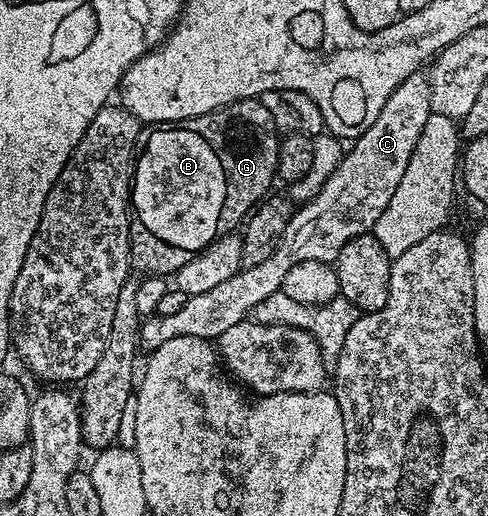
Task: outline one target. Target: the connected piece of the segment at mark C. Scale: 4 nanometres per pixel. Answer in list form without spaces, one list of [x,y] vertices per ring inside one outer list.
[[[427,73],[406,76],[406,80],[394,88],[390,100],[386,100],[386,108],[378,112],[378,120],[374,120],[374,124],[370,124],[370,128],[347,147],[334,176],[330,176],[319,192],[293,213],[286,224],[286,232],[273,245],[270,256],[266,256],[262,264],[240,269],[230,276],[230,280],[222,280],[222,284],[210,288],[210,292],[189,296],[186,304],[171,316],[155,313],[145,317],[140,324],[139,345],[151,352],[177,336],[219,340],[226,328],[245,321],[255,306],[280,294],[282,280],[286,280],[294,264],[302,264],[302,260],[335,263],[338,252],[342,252],[347,242],[375,231],[378,216],[386,212],[390,196],[398,192],[398,184],[406,173],[406,164],[410,164],[418,136],[422,136],[422,128],[429,125],[432,117]]]

